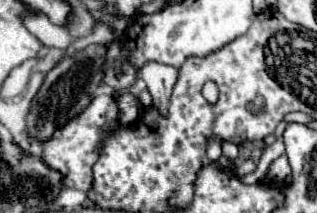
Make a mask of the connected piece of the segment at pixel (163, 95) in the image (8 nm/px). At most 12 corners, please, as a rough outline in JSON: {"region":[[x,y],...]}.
{"region":[[147,63],[139,75],[147,83],[153,107],[167,117],[177,69]]}

